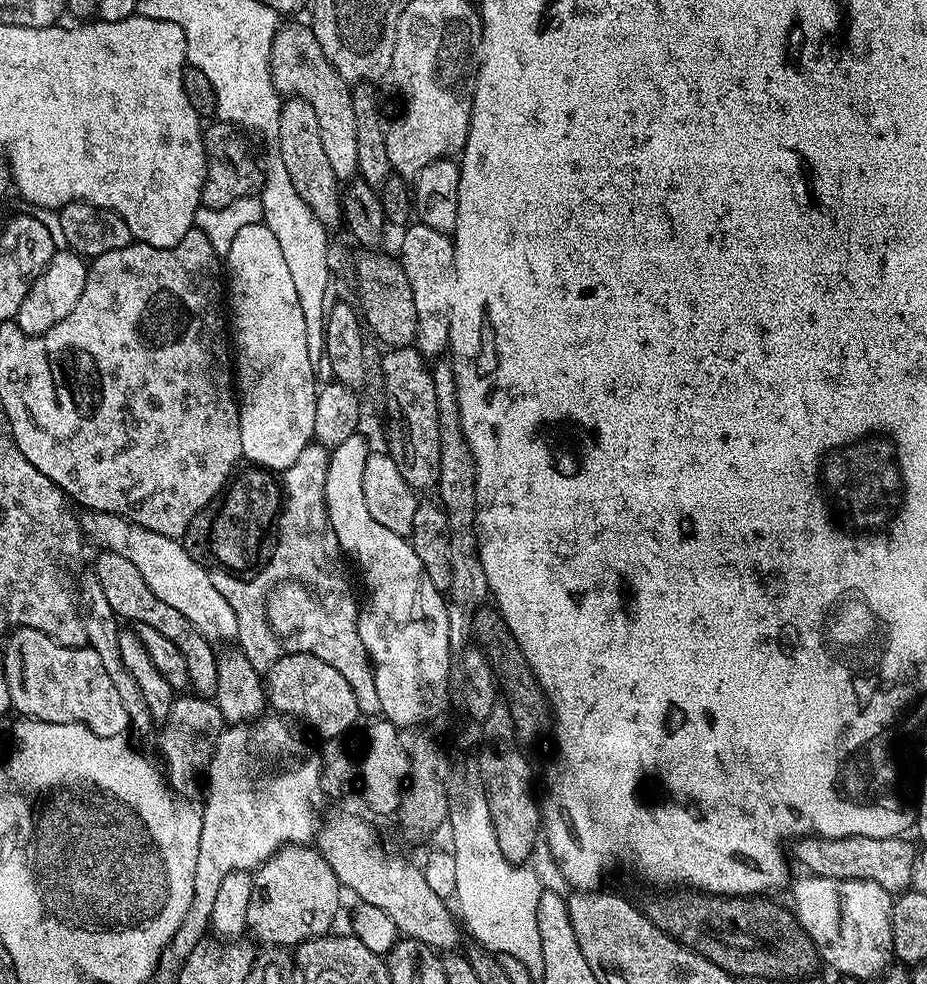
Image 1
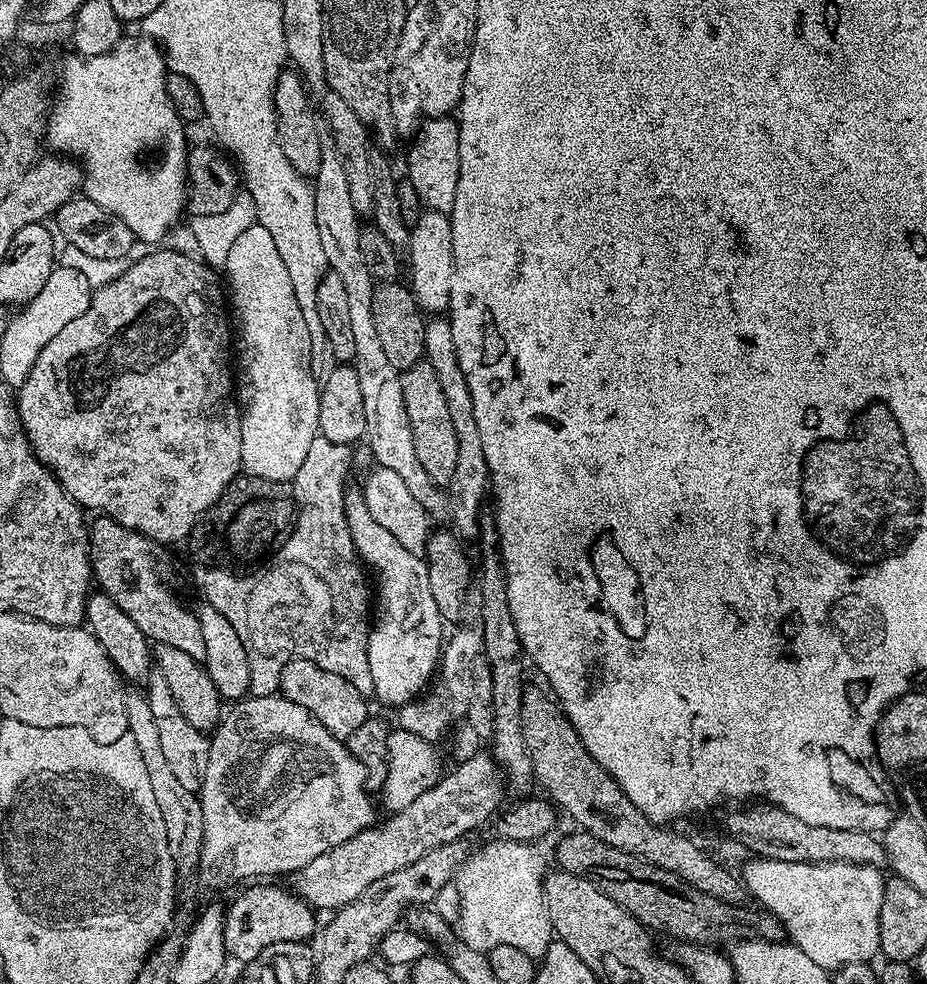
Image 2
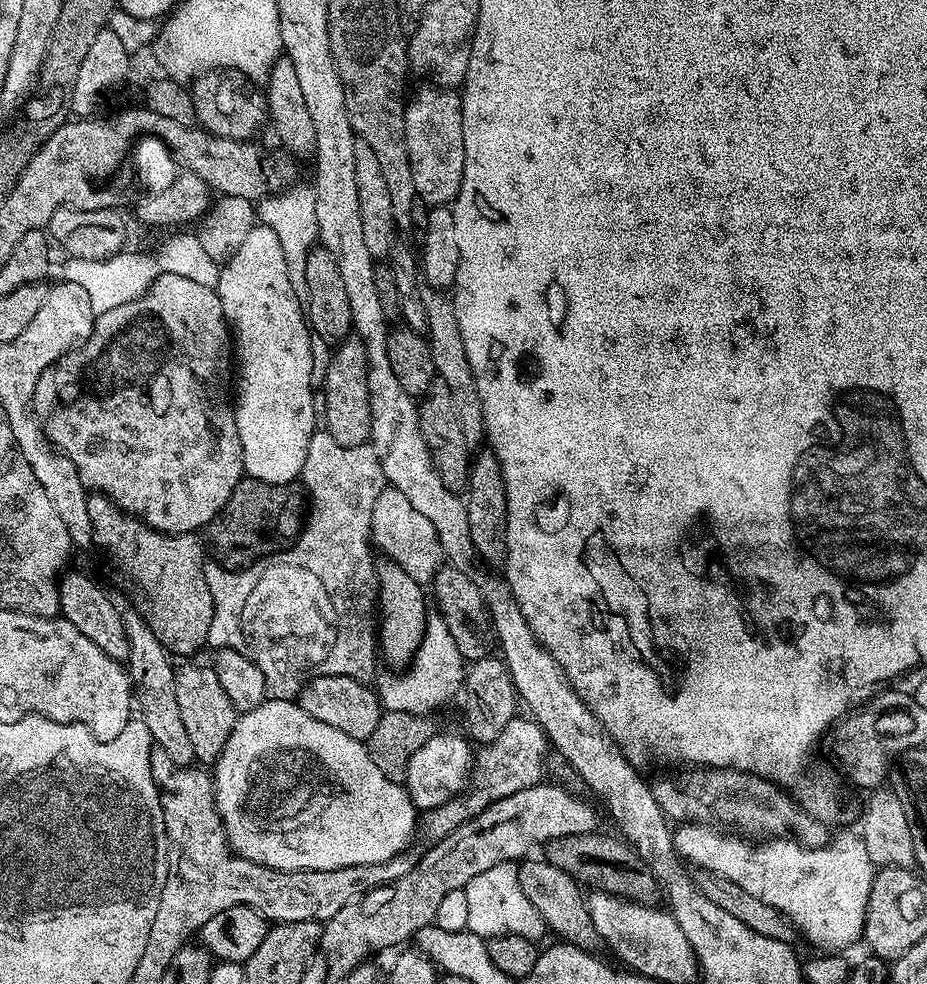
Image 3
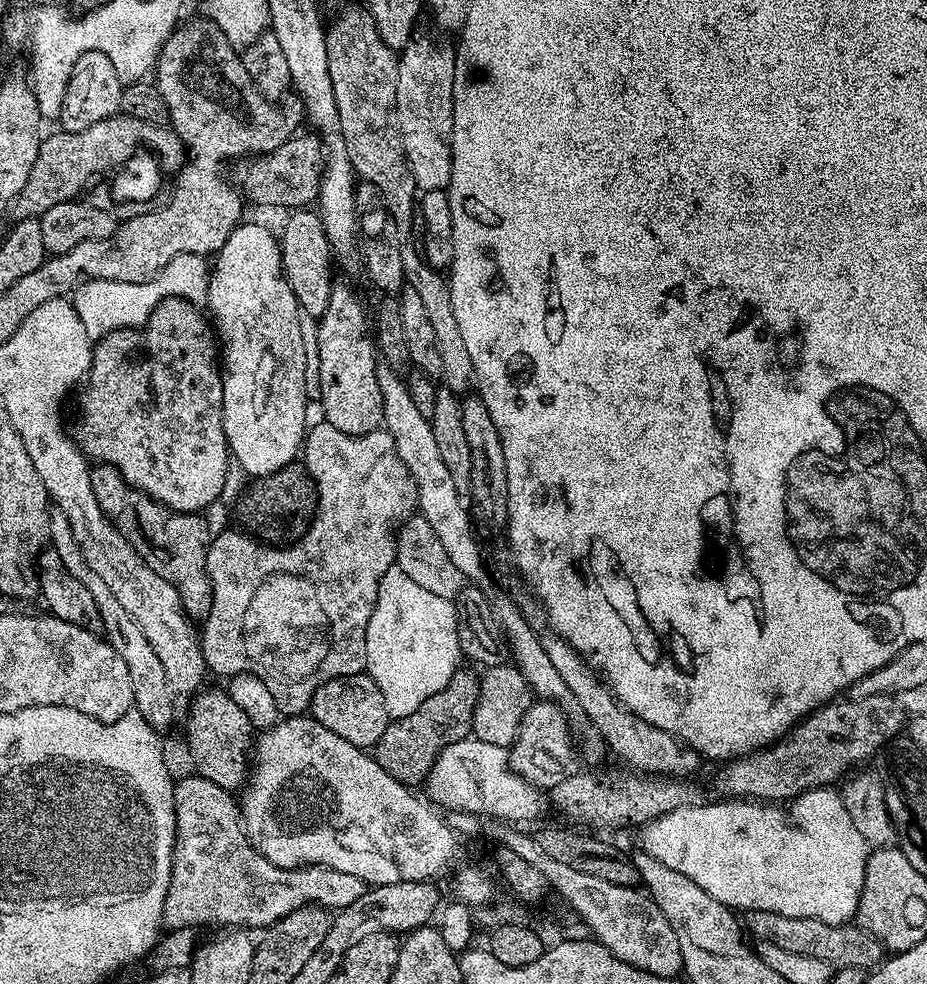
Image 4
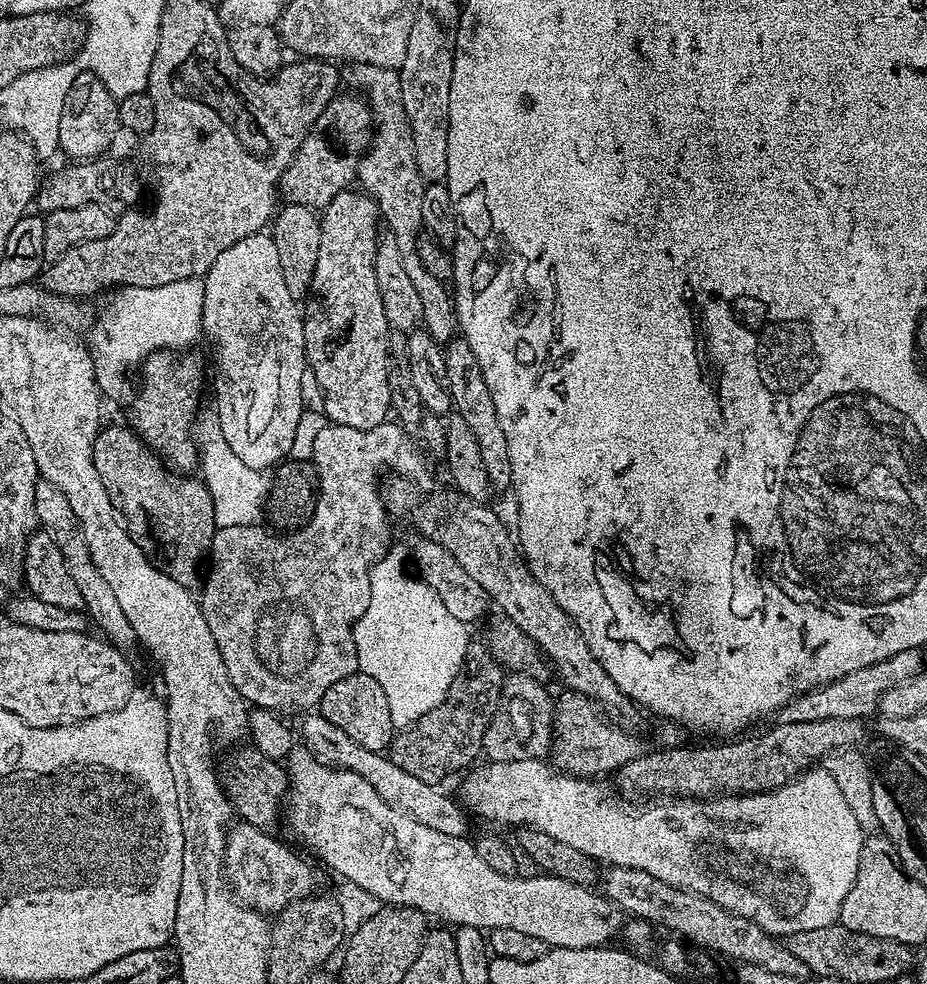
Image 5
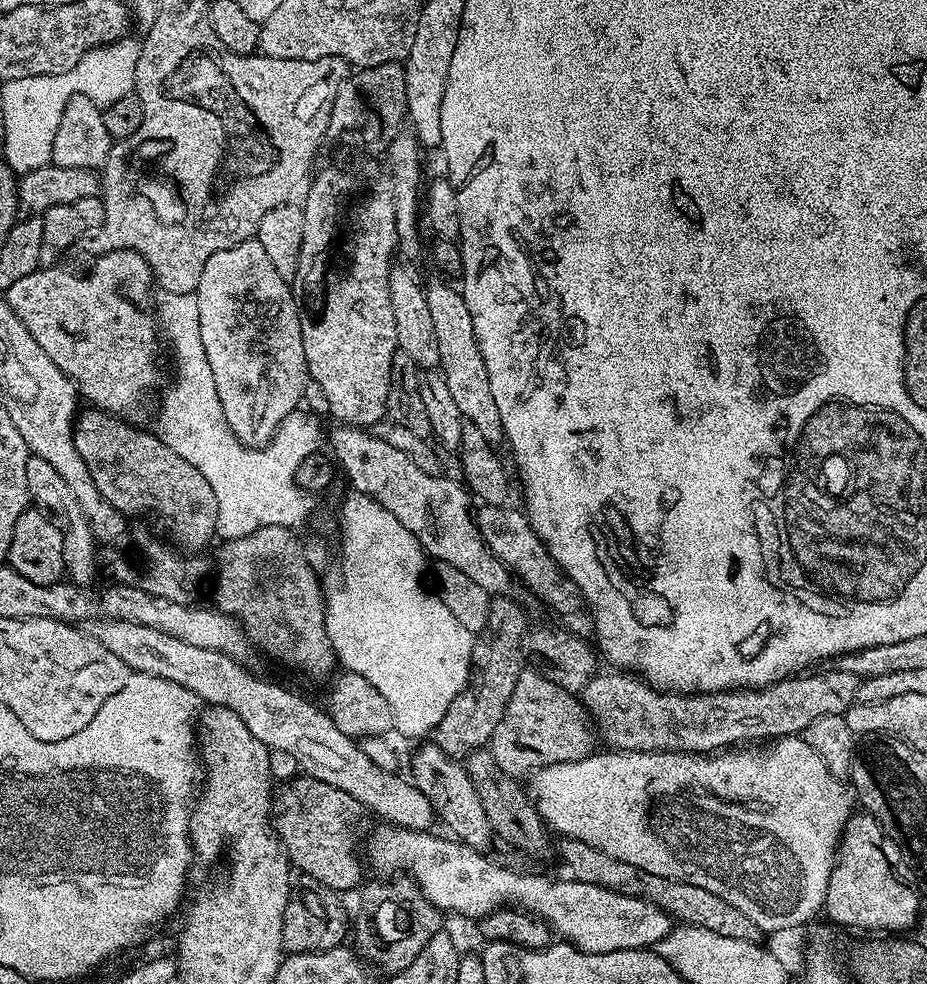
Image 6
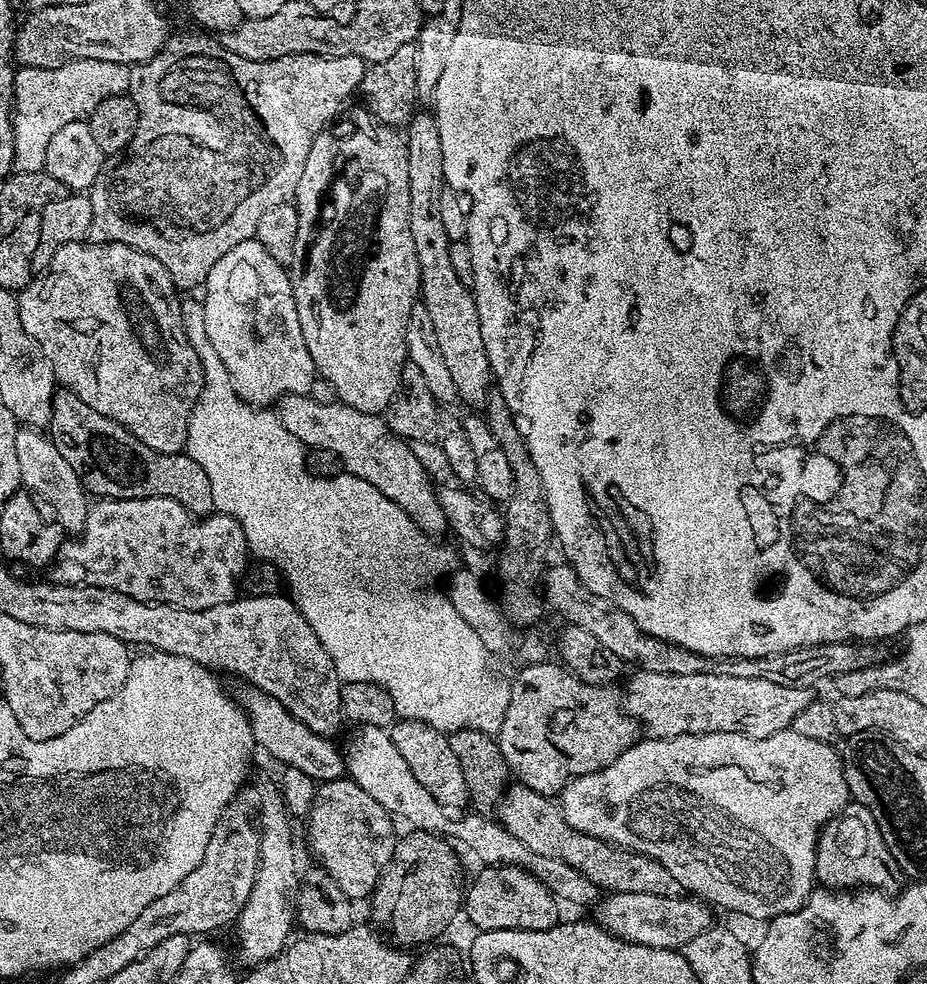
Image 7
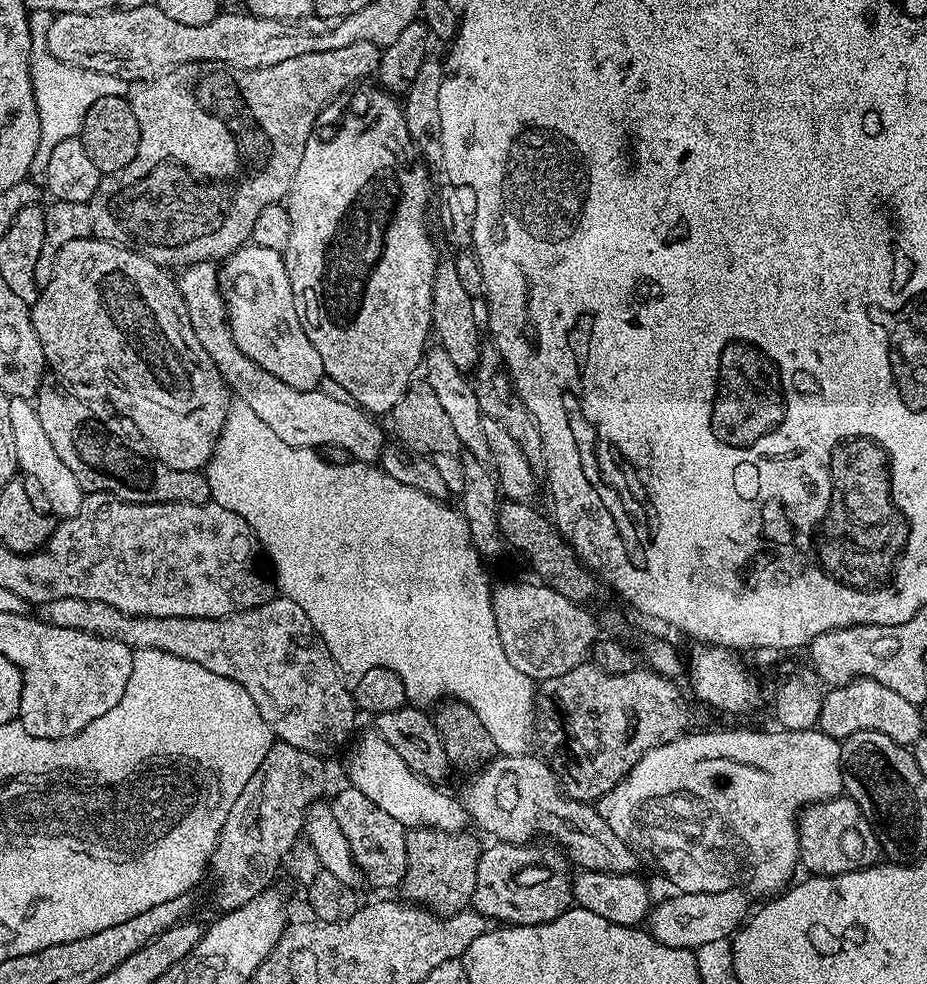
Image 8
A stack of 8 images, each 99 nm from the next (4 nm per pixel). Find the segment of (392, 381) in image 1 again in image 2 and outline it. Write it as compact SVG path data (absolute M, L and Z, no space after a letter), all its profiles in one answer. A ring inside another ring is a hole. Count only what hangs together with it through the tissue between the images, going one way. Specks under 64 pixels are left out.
M421 362L412 368L403 369L400 381L402 398L406 402L406 416L410 418L410 430L414 434L414 450L418 453L418 462L422 462L422 470L426 470L426 474L430 474L436 484L447 486L450 478L454 478L454 469L458 462L458 434L454 434L454 421L450 419L442 386L438 386L438 374L434 374L434 366Z

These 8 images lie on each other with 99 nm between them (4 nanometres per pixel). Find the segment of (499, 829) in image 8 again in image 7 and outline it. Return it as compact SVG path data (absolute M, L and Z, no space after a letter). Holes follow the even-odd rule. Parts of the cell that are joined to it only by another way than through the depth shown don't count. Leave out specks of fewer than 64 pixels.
M516 782L505 791L498 805L498 823L522 842L534 854L542 854L542 858L558 857L566 866L574 866L578 874L584 874L594 882L596 888L611 894L658 894L659 896L685 895L684 887L658 861L651 860L641 852L629 852L590 834L582 834L566 822L560 805L553 797L544 796L526 785Z

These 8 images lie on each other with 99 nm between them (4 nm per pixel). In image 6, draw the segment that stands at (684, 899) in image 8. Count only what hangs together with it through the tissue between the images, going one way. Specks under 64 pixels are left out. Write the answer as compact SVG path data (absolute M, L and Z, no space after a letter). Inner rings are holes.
M387 822L377 825L368 856L366 852L367 863L370 868L372 863L376 871L373 873L403 874L415 880L425 898L441 913L469 916L472 922L476 922L499 908L515 906L543 920L561 941L594 954L635 948L651 949L666 938L674 927L671 916L642 898L618 894L614 890L590 886L590 882L571 878L551 880L548 876L534 876L530 872L518 874L487 860L489 857L485 853L475 852L447 835L431 836L433 833L428 830L415 832Z

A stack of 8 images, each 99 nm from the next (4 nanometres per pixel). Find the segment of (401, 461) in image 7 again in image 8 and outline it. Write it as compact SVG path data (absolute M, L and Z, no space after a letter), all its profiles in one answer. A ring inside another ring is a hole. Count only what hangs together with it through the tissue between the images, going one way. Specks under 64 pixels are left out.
M200 262L183 269L179 273L180 293L186 302L186 310L190 314L190 326L194 326L194 334L198 342L202 342L202 350L214 358L225 384L234 393L241 404L250 406L286 446L295 448L320 449L324 444L342 446L350 450L353 461L361 464L376 464L380 459L380 451L386 444L384 432L375 424L373 417L355 404L341 403L326 398L319 392L294 390L294 386L286 386L282 378L274 378L262 366L250 362L242 350L238 350L238 342L234 342L234 334L228 325L228 311L224 295L220 289L220 273L213 262Z

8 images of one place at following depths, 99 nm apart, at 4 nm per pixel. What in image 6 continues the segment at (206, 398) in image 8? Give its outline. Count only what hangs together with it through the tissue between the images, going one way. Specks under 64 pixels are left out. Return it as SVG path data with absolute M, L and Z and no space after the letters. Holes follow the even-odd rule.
M113 248L105 251L105 256L100 256L92 264L89 272L71 272L68 268L60 268L61 266L44 266L35 272L26 274L26 278L14 282L14 286L6 289L6 299L10 310L14 310L14 314L22 322L22 326L26 326L26 330L30 330L30 338L34 338L34 342L38 342L38 346L42 346L42 350L46 350L46 354L50 354L50 362L54 362L54 366L58 366L58 370L62 370L72 379L76 386L76 391L81 397L84 396L89 400L93 409L106 412L109 414L128 414L124 412L132 412L144 400L144 395L155 386L160 380L160 344L162 348L162 333L158 327L158 321L154 311L154 292L152 296L152 288L154 289L154 277L150 266L146 262L146 258L142 258L142 254L138 254L133 248Z

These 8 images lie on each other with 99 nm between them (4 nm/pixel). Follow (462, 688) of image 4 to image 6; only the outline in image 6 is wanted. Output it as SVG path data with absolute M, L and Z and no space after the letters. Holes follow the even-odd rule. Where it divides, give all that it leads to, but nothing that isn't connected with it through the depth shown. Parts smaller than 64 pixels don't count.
M494 596L488 601L488 621L484 631L475 637L472 645L472 670L468 683L460 691L458 698L447 705L442 722L438 722L434 733L435 744L448 756L467 758L471 752L476 752L491 741L498 722L502 722L502 714L506 714L506 702L510 702L510 694L514 694L514 686L526 670L526 633L530 623L528 624L527 614L514 601L512 596Z

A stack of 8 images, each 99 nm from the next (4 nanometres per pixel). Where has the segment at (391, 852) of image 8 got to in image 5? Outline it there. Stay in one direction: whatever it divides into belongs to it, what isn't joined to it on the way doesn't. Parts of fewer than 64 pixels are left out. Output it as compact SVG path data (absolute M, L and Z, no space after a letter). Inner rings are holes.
M237 747L222 760L222 783L235 815L243 823L252 824L255 828L272 830L276 820L282 816L282 801L290 788L287 771L277 761L266 758L257 748Z

